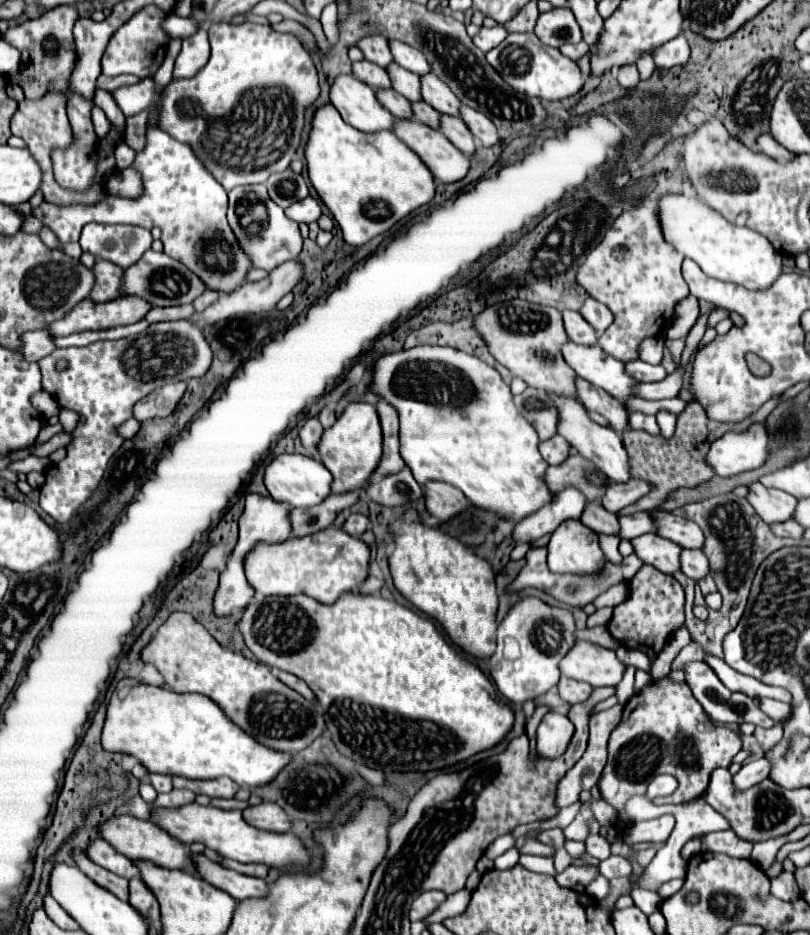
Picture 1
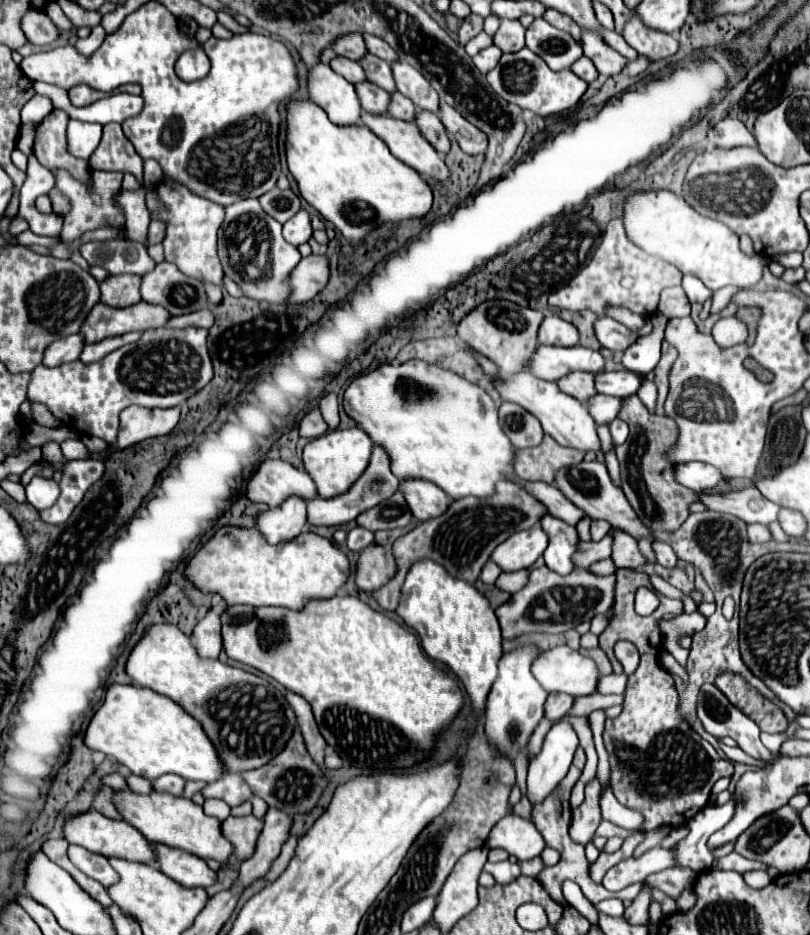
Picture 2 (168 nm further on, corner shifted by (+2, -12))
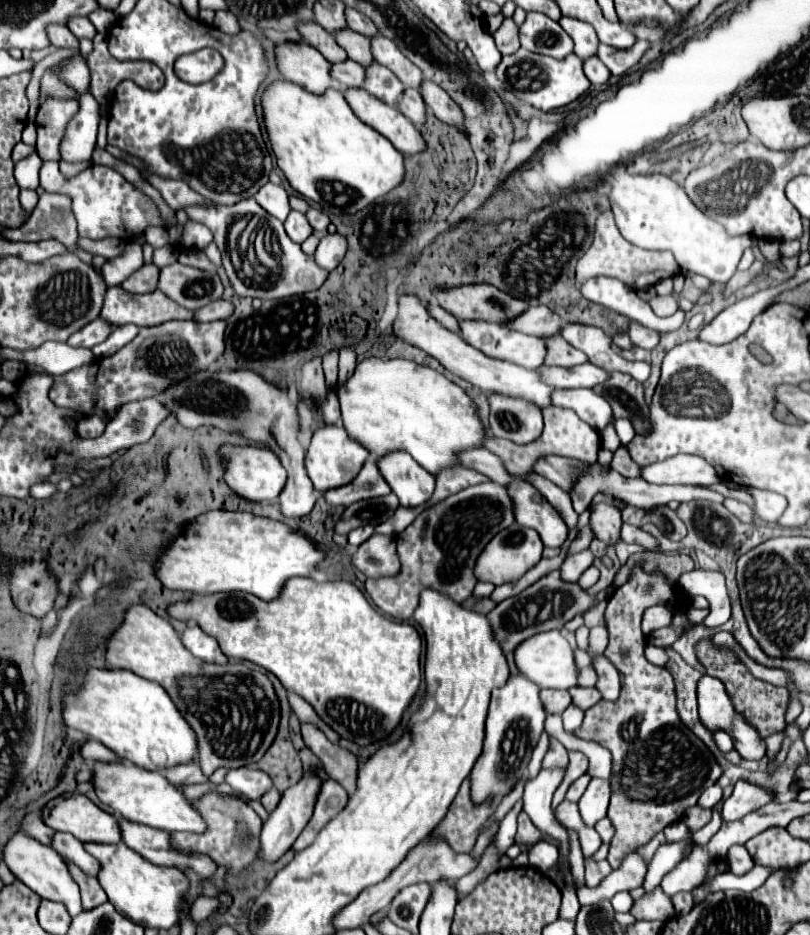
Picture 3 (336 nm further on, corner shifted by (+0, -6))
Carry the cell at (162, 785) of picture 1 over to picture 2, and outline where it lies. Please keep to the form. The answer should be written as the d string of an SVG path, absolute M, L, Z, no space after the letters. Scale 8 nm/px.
M163 775L163 777L157 777L157 779L153 781L153 789L157 789L157 791L169 791L169 793L173 793L173 795L183 795L185 781L183 781L183 777Z

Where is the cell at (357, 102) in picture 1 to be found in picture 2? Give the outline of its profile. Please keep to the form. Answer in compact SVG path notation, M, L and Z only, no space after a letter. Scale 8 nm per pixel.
M317 63L307 75L309 99L317 103L333 123L337 125L359 125L361 103L355 87L337 75L327 63Z

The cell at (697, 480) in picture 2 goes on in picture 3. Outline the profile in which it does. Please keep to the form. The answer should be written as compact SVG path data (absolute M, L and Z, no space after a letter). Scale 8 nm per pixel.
M675 455L643 467L643 479L659 485L713 485L715 469L697 455Z

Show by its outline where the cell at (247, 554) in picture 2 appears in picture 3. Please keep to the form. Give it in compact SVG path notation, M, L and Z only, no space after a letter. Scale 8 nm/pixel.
M209 511L197 517L185 535L167 549L157 563L157 577L167 589L199 595L243 591L271 601L281 595L291 577L311 577L325 557L325 551L317 549L311 539L281 521L239 511Z

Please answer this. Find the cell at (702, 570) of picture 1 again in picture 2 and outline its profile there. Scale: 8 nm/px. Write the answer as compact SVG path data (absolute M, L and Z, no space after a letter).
M653 541L653 551L657 555L657 563L661 563L663 567L675 567L677 565L677 555L673 553L673 549L667 543Z

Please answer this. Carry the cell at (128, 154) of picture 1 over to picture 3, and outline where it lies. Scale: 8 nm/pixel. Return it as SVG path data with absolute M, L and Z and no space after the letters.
M147 227L145 229L145 239L153 247L165 247L169 243L169 233L163 227Z

